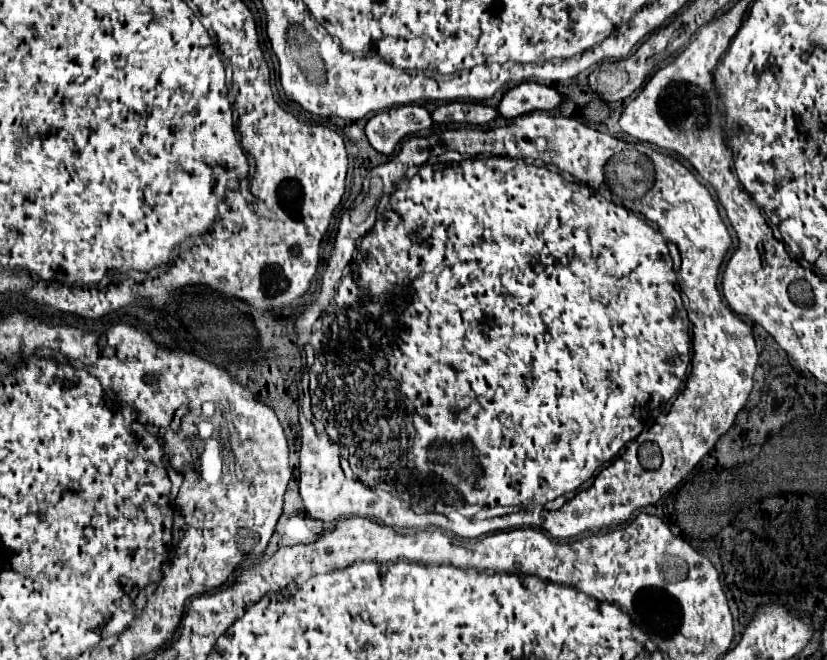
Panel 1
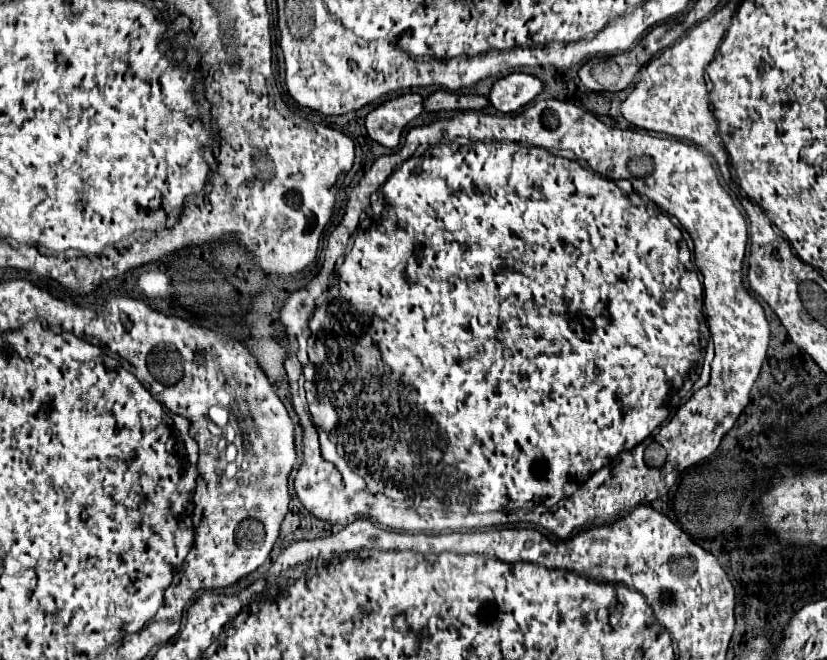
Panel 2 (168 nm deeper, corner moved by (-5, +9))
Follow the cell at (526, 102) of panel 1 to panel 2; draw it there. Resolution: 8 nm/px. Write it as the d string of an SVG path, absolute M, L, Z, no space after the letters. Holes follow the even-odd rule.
M511 73L493 85L489 101L497 111L513 113L533 101L543 91L543 87L543 81L535 75Z

